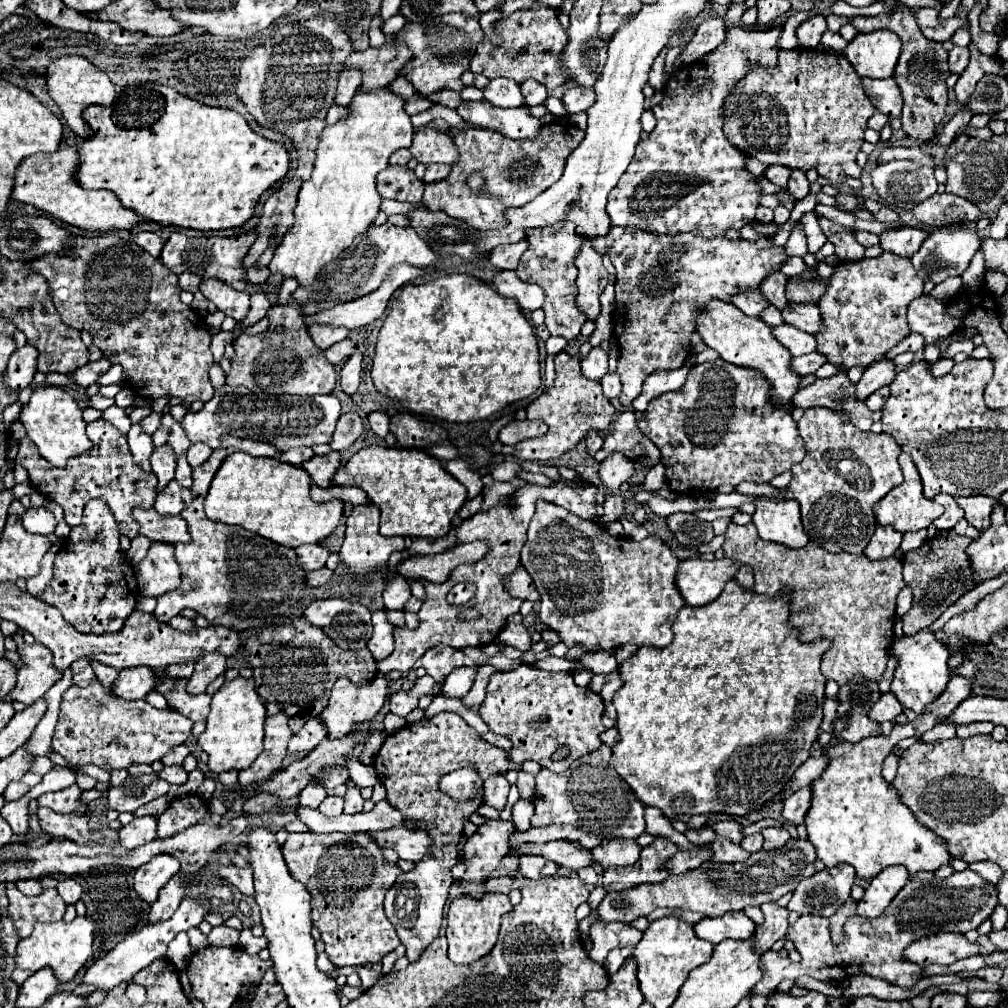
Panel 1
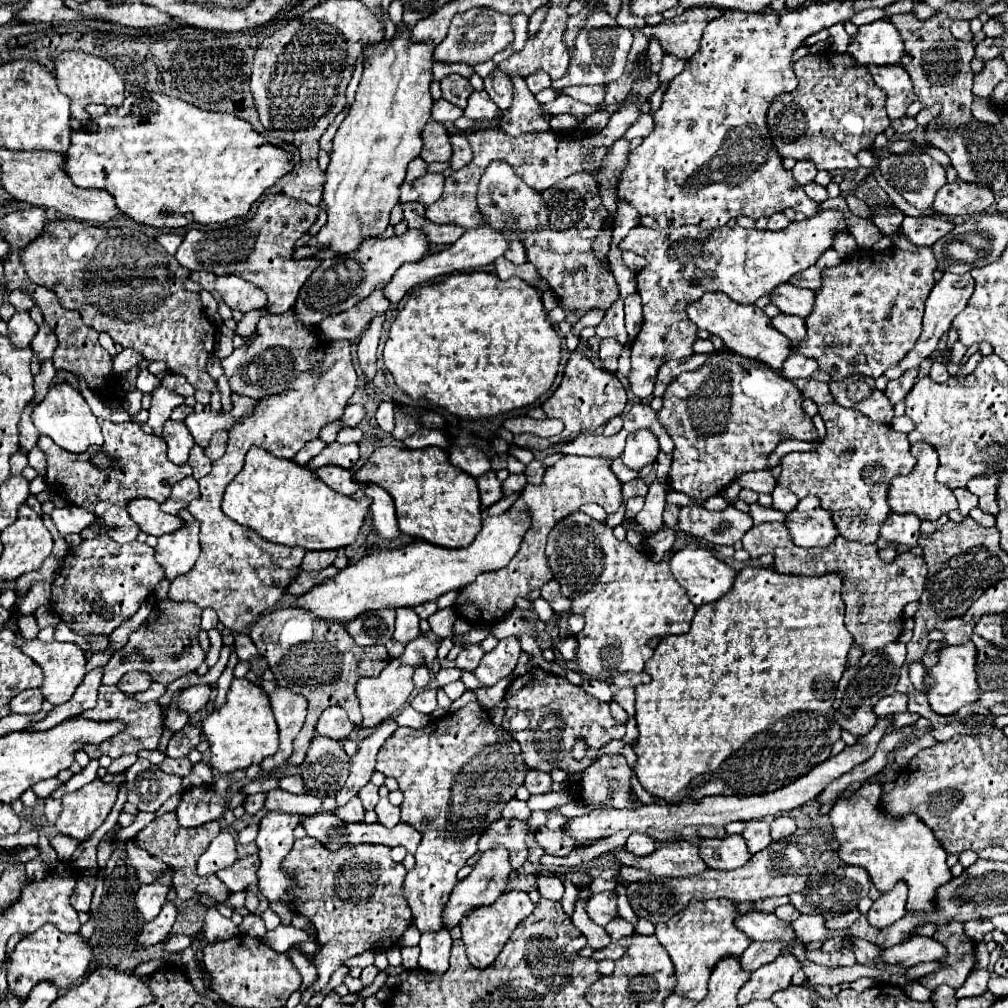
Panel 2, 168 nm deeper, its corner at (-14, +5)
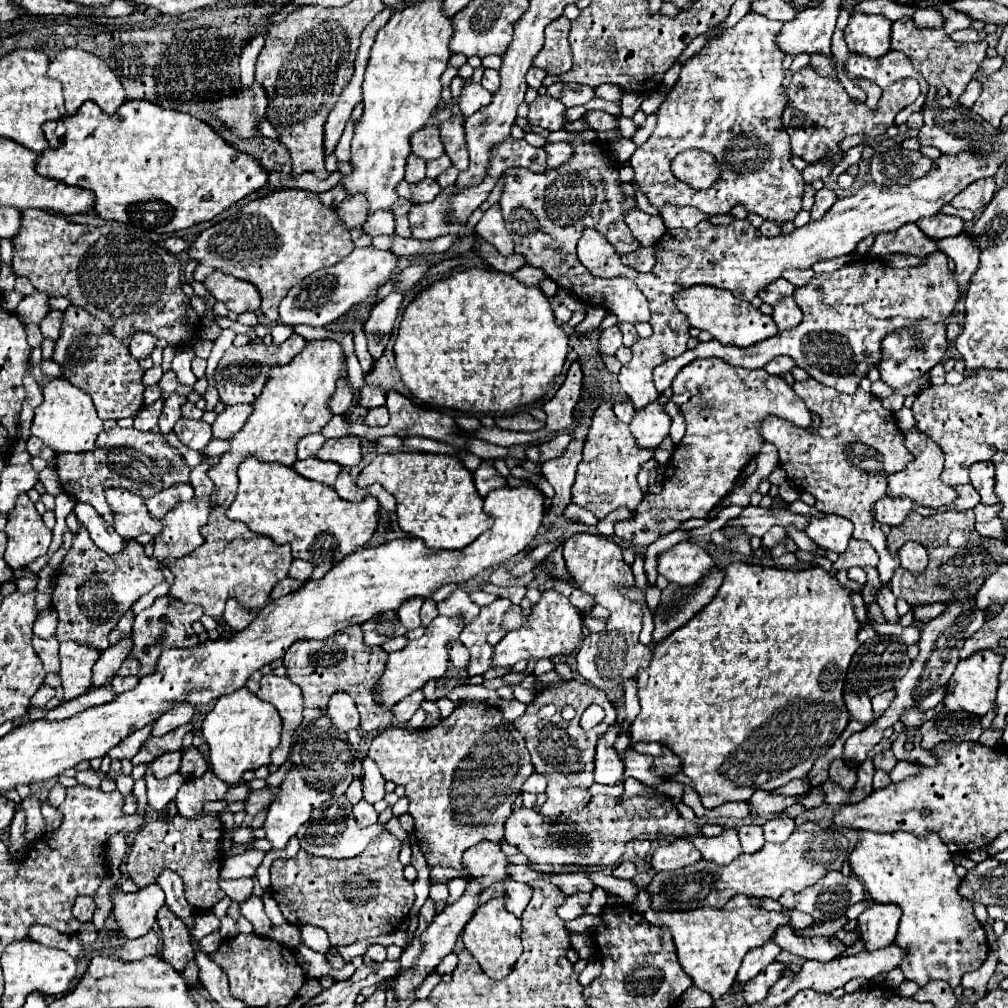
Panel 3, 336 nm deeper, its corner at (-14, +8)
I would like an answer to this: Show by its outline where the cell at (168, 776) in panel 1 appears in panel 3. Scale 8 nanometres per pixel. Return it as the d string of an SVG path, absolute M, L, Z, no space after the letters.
M176 751L176 753L164 753L160 757L156 757L152 763L150 763L150 773L156 777L156 779L164 779L172 773L176 773L180 769L180 759L182 759L182 753Z

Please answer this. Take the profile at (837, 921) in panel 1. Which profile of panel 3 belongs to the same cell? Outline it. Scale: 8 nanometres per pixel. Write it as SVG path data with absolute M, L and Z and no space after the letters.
M836 919L832 923L822 923L822 925L814 925L814 927L808 927L804 931L796 931L796 935L802 935L802 937L832 937L836 931L840 931L842 927L846 925L846 919Z

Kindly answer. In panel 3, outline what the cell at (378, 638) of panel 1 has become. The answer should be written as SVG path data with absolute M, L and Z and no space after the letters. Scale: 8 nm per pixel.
M410 597L398 607L398 617L408 631L420 627L420 607L422 607L422 603L424 603L422 597Z

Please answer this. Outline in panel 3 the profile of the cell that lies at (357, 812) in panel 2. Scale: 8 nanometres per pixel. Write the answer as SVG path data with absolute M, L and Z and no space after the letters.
M364 799L354 805L354 811L352 813L354 813L354 819L356 819L356 823L360 827L368 827L368 825L374 825L378 821L376 809L370 803L366 803Z

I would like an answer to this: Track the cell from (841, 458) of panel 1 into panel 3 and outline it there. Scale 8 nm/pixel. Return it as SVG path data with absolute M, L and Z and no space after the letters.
M814 379L806 381L796 381L792 389L798 393L798 397L806 403L810 413L816 413L820 417L818 429L802 429L786 419L780 419L776 415L768 415L758 423L758 431L762 433L762 439L778 445L780 453L780 465L786 471L786 477L790 483L794 483L800 491L808 491L816 497L816 509L822 513L834 513L850 519L854 523L854 537L856 539L866 539L876 553L880 555L880 565L876 567L880 571L880 581L882 585L888 585L894 571L900 567L900 557L892 555L888 551L886 535L880 529L880 523L874 521L874 501L882 499L886 495L886 483L888 475L902 471L914 455L902 445L902 433L896 425L894 415L882 407L880 399L876 399L872 393L864 393L860 387L856 389L854 395L840 393L836 389L830 389Z

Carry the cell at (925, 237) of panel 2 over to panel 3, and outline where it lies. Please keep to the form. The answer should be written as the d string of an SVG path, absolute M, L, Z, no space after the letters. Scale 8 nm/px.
M938 213L934 217L922 219L916 223L928 237L932 239L944 239L944 237L956 237L964 231L964 221L956 215L944 215Z

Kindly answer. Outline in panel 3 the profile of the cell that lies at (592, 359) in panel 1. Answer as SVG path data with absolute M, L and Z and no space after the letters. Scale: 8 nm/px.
M618 325L606 329L600 333L600 341L598 341L598 347L608 353L608 355L614 355L618 347L622 347L622 331L618 329Z

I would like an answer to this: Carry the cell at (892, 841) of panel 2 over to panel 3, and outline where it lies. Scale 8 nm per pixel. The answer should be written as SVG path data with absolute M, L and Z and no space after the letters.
M860 831L860 841L856 849L850 853L850 867L852 873L858 879L862 879L874 903L892 903L902 909L902 919L894 943L906 951L906 957L898 965L900 971L906 975L906 979L914 981L920 987L936 979L942 979L952 987L958 987L964 973L974 971L984 963L990 951L986 933L982 929L982 923L974 917L972 903L958 893L962 879L954 871L956 865L952 861L952 853L948 851L948 847L942 843L938 835L918 839L912 833L902 833L902 831L896 833Z

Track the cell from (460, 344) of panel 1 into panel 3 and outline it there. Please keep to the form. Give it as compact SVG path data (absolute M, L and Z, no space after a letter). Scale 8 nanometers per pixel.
M472 267L436 281L408 303L394 353L404 385L424 403L470 415L508 413L548 393L554 377L562 371L568 353L568 335L556 325L552 305L540 287L522 285L512 275Z

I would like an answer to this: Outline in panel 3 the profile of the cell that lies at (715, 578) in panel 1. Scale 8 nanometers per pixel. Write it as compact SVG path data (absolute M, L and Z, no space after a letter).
M682 541L658 555L658 573L678 585L694 585L714 567L714 559L700 545Z

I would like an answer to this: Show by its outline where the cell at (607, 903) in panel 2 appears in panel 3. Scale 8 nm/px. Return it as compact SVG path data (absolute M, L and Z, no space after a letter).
M574 893L574 895L566 895L564 903L556 909L558 917L564 919L564 921L570 921L570 919L576 919L580 915L584 915L584 909L590 901L590 895L588 893Z

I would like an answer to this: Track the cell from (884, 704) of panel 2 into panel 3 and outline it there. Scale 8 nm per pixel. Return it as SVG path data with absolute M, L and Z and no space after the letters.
M886 691L886 693L880 693L880 695L876 695L876 697L872 699L874 713L876 713L876 715L884 713L884 711L890 707L890 703L892 703L892 701L894 701L894 691Z

